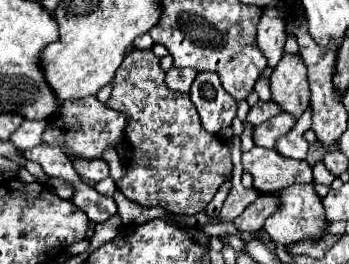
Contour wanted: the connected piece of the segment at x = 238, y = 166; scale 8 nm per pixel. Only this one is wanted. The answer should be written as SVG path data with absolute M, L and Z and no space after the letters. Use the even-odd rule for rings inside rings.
M232 137L230 139L230 149L232 149L232 161L234 161L234 169L232 169L232 187L228 193L228 199L224 201L224 207L218 215L220 223L232 221L232 217L238 217L254 199L258 199L258 191L254 187L246 189L240 183L240 175L242 175L242 159L240 159L240 139Z

